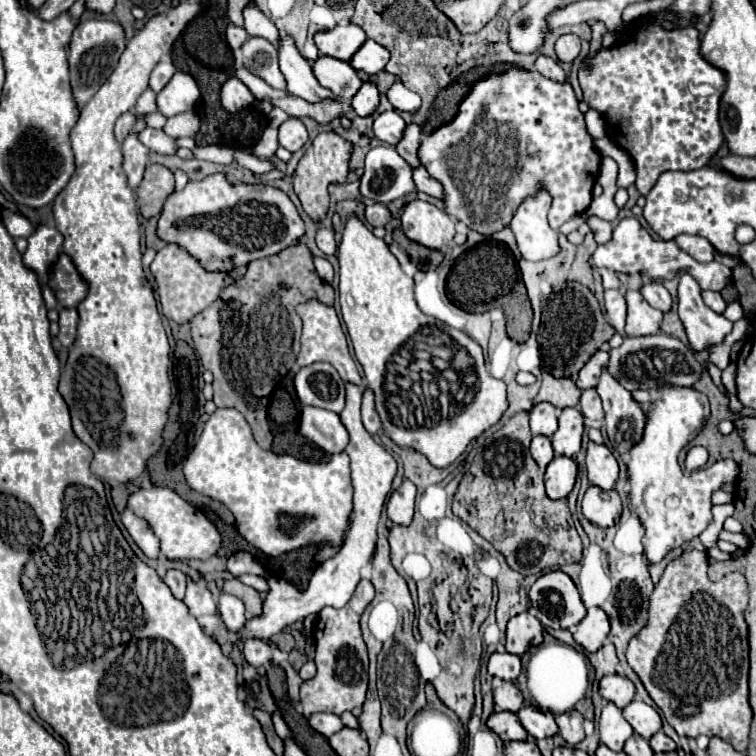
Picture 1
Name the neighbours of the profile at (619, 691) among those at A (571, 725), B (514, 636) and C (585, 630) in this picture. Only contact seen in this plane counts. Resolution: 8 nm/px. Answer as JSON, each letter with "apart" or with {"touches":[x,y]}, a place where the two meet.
{"A":"apart","B":"apart","C":"apart"}

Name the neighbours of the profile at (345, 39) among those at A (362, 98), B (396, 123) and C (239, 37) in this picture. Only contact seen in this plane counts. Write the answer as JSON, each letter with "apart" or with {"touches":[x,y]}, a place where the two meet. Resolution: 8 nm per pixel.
{"A":"apart","B":"apart","C":"apart"}

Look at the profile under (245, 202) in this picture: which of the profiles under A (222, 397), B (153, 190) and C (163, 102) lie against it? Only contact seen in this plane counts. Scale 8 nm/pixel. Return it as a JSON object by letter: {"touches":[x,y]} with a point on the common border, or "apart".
{"A":{"touches":[258,258]},"B":{"touches":[164,202]},"C":"apart"}

